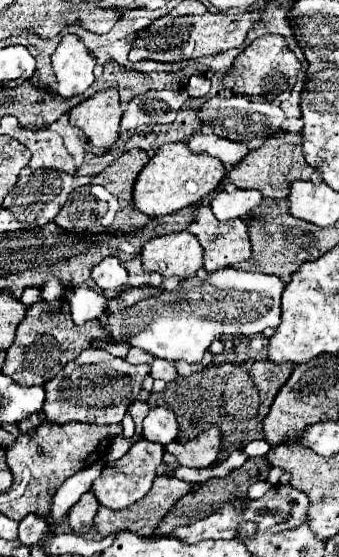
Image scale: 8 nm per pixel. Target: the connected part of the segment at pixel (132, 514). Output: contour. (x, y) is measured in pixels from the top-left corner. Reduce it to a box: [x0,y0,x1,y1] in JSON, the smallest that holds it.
[95,475,193,537]

